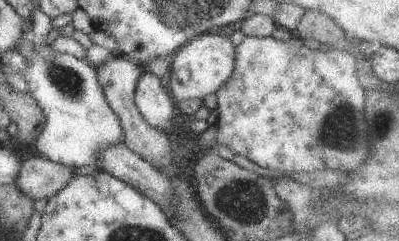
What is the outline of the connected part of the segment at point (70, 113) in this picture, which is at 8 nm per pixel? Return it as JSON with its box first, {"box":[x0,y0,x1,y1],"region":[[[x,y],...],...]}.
{"box":[21,45,123,168],"region":[[[46,45],[34,48],[26,66],[21,76],[26,80],[27,93],[36,100],[44,116],[42,131],[33,143],[41,156],[71,168],[96,167],[99,151],[123,143],[119,119],[106,104],[92,65],[70,54],[52,52]]]}

